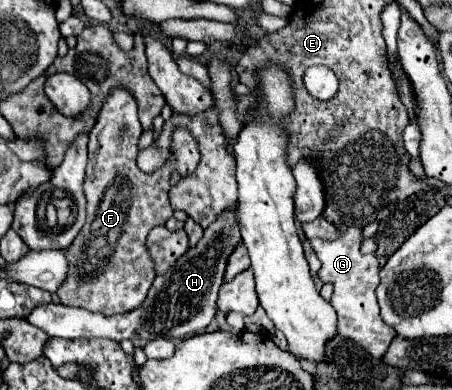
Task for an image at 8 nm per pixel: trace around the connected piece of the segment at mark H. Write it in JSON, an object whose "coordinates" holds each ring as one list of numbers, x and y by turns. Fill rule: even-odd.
{"coordinates":[[236,206,226,208,206,230,202,240,194,246,188,248,174,264,172,268,172,276,168,276,168,272,164,276,156,276,146,300,142,302,142,306,126,312,126,314,114,314,114,316,104,316,98,312,88,312,84,308,64,308,64,304,46,304,44,308,36,308,36,312,32,312,32,316,28,316,28,322,40,330,44,330,48,336,52,338,110,338,114,342,122,342,122,340,134,340,136,336,142,336,144,340,156,340,156,338,166,338,166,340,180,340,192,334,202,332,216,316,216,300,218,300,218,288,224,282,224,270,228,264,230,254,234,252,236,244,242,242,240,236,240,228,236,222]]}

